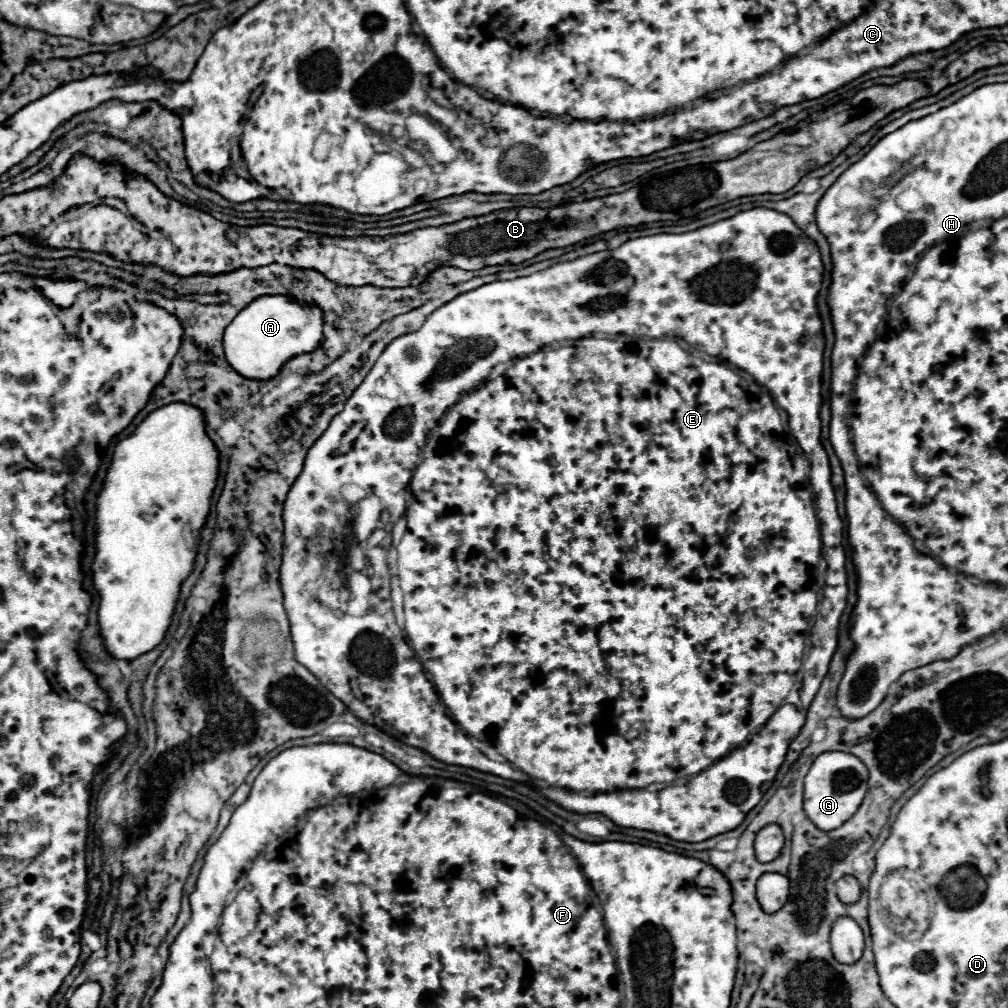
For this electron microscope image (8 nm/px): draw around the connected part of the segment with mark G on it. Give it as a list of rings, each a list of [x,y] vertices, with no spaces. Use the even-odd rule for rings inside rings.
[[[842,751],[822,753],[814,759],[804,781],[804,811],[818,829],[822,831],[838,829],[846,819],[850,819],[858,811],[866,795],[866,789],[868,769],[858,757]]]

